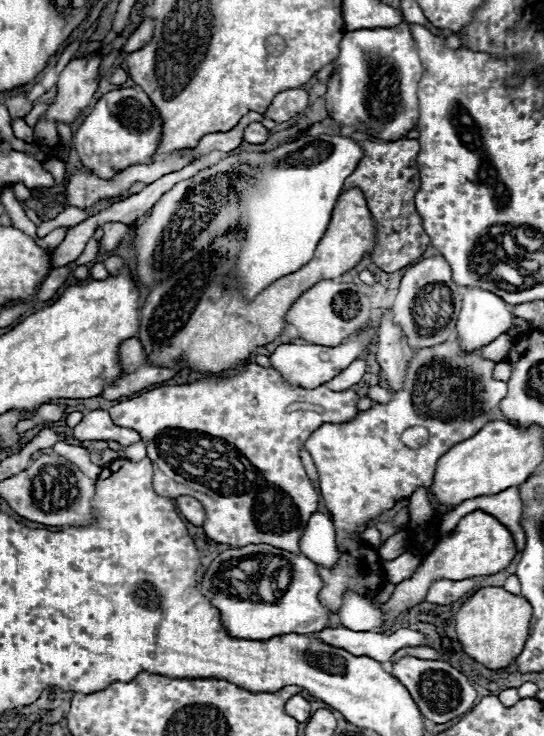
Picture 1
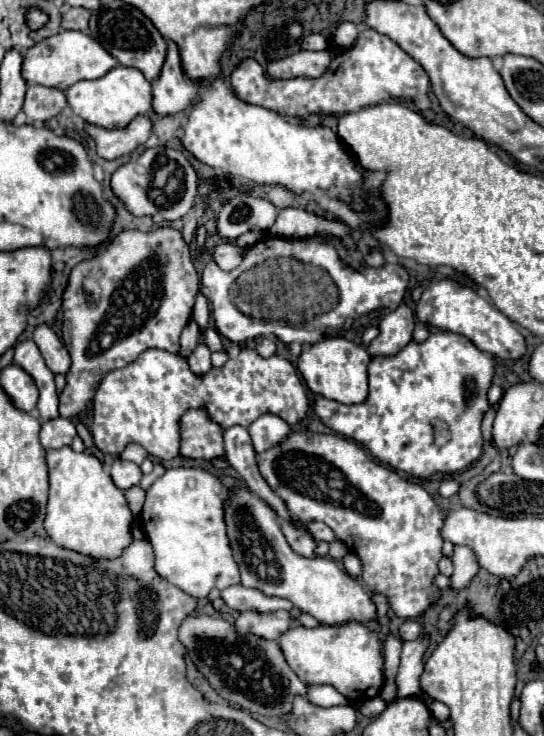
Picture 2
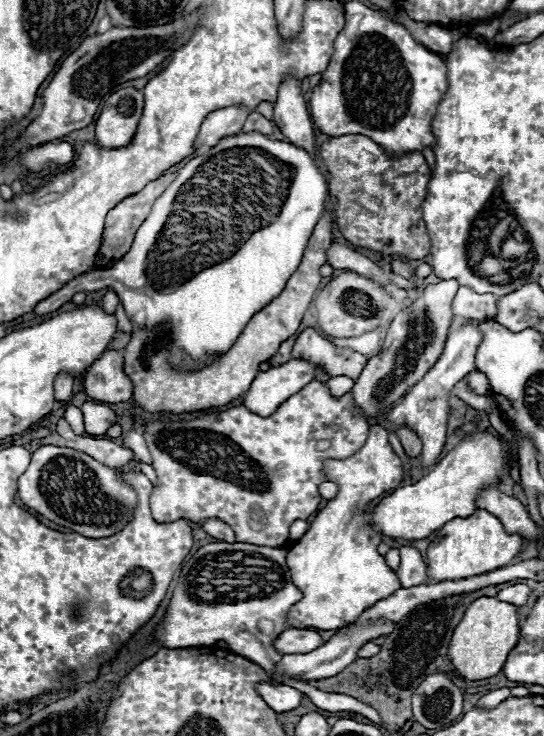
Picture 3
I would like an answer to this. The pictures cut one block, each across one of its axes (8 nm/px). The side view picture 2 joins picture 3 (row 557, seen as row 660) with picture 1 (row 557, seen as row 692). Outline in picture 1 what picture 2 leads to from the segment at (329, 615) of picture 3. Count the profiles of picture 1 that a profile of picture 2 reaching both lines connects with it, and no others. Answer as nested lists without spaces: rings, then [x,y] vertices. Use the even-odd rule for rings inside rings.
[[[458,338],[432,348],[418,348],[408,362],[400,390],[392,390],[386,376],[380,372],[380,386],[390,392],[390,402],[374,402],[370,410],[360,412],[348,422],[322,424],[306,440],[306,450],[312,454],[316,470],[320,472],[320,492],[332,514],[340,550],[340,562],[334,570],[318,566],[318,572],[326,582],[320,600],[322,604],[328,604],[332,612],[338,612],[342,594],[350,586],[378,604],[374,596],[386,582],[378,552],[368,544],[354,540],[352,534],[356,534],[358,526],[366,524],[372,516],[382,514],[388,508],[388,498],[404,500],[418,488],[430,492],[436,460],[454,444],[472,438],[490,422],[488,414],[498,408],[500,400],[506,396],[506,382],[498,382],[492,376],[494,366],[496,362],[482,358],[482,350],[464,352]],[[410,426],[424,426],[430,432],[428,442],[416,450],[400,442],[400,434]]]

